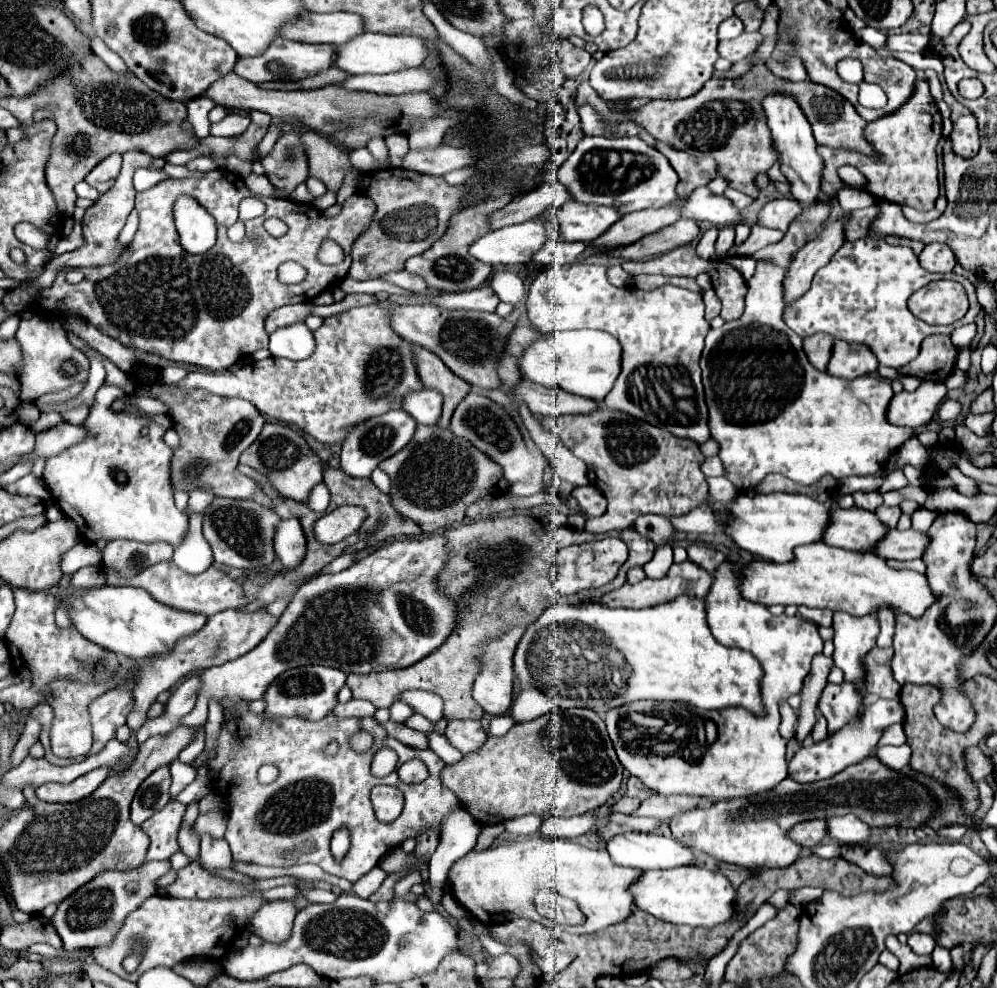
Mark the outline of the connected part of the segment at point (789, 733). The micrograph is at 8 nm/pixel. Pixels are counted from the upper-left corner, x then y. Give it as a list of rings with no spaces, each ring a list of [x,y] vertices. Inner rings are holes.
[[[781,702],[779,704],[779,712],[781,712],[781,726],[779,726],[779,732],[785,740],[793,740],[795,738],[795,720],[797,720],[797,712],[789,706],[789,702]]]

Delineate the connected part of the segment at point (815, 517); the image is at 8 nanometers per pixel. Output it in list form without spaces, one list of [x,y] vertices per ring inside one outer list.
[[[785,492],[759,494],[755,498],[739,494],[727,510],[731,518],[725,528],[725,534],[733,538],[741,548],[771,562],[789,562],[793,560],[793,550],[797,546],[819,542],[831,518],[829,502],[817,502],[803,494]]]

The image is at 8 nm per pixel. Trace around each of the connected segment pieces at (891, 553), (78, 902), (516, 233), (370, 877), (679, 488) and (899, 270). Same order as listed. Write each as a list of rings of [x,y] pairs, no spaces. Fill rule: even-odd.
[[[891,530],[887,532],[887,536],[877,544],[875,554],[883,560],[895,558],[895,560],[913,560],[913,558],[921,558],[925,548],[929,544],[929,536],[925,532],[917,532],[917,530]]]
[[[147,862],[137,870],[129,872],[101,872],[95,880],[85,884],[83,888],[75,890],[69,898],[65,898],[57,912],[51,918],[51,924],[55,930],[59,930],[59,936],[63,940],[65,950],[81,950],[81,948],[95,948],[109,944],[109,940],[115,938],[119,928],[123,926],[123,920],[129,912],[139,908],[143,900],[155,894],[155,880],[161,878],[171,870],[171,862]]]
[[[533,218],[529,222],[523,224],[513,224],[501,230],[493,230],[489,234],[485,234],[483,238],[479,238],[475,244],[471,244],[471,256],[475,256],[481,262],[487,264],[527,264],[533,254],[545,244],[545,240],[557,238],[559,234],[559,224],[557,220],[545,220],[545,218]]]
[[[377,866],[377,868],[373,868],[371,872],[367,872],[365,876],[361,876],[361,880],[357,880],[355,882],[355,894],[357,896],[361,896],[361,898],[369,898],[379,886],[381,886],[381,882],[385,880],[385,872]]]
[[[601,408],[593,414],[583,414],[583,416],[547,416],[543,418],[543,426],[545,430],[553,432],[577,458],[581,458],[587,464],[589,484],[599,488],[603,496],[609,500],[607,512],[603,516],[585,522],[585,532],[605,534],[611,530],[627,530],[633,528],[635,520],[643,514],[659,514],[667,518],[683,516],[709,498],[707,478],[701,472],[701,462],[705,460],[705,456],[699,450],[699,446],[691,440],[681,440],[649,422],[637,420],[629,414],[615,412],[609,408]]]
[[[871,236],[855,242],[845,242],[831,258],[831,262],[815,274],[809,294],[801,296],[797,304],[791,304],[791,308],[785,310],[783,318],[785,324],[801,338],[813,336],[817,332],[827,332],[833,338],[851,344],[865,344],[877,356],[881,366],[901,368],[917,358],[923,338],[931,334],[951,334],[955,328],[973,322],[981,310],[981,304],[977,302],[977,296],[973,292],[973,284],[965,276],[951,272],[945,278],[965,286],[971,304],[969,312],[959,322],[949,326],[929,326],[917,320],[907,310],[909,296],[925,284],[941,278],[941,274],[923,270],[917,256],[907,246],[891,246],[883,238]]]

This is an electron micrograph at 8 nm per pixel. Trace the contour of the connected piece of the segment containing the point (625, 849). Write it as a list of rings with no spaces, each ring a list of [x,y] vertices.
[[[627,832],[613,836],[607,842],[607,850],[615,864],[639,870],[677,868],[695,864],[695,854],[687,846],[681,846],[681,842],[645,832]]]

